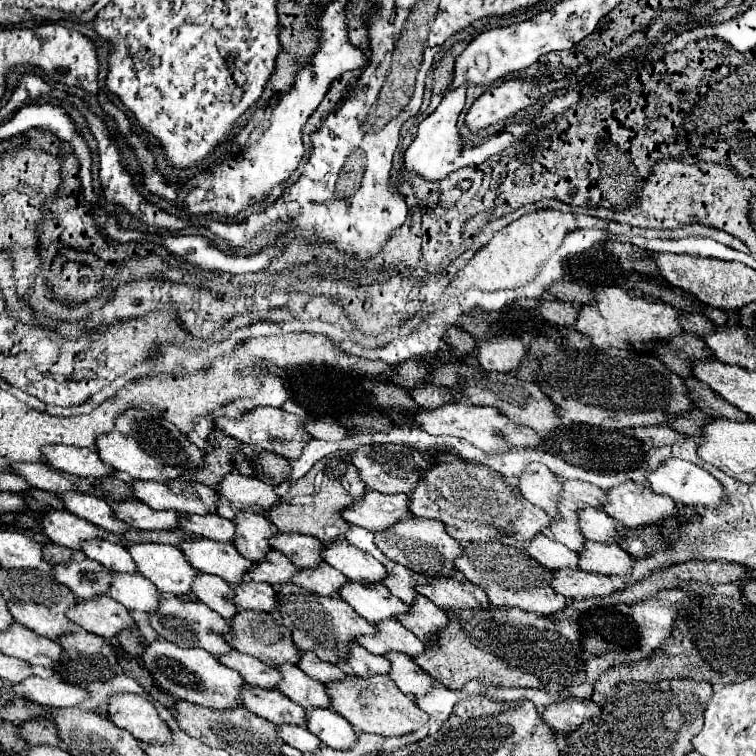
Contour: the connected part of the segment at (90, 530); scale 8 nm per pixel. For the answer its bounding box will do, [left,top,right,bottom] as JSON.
[41,510,99,552]

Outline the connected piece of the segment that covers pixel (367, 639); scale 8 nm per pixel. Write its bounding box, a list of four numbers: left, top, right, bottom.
[355,620,425,656]

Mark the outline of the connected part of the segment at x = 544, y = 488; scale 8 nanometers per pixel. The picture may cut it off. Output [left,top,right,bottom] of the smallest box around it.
[517,462,561,516]

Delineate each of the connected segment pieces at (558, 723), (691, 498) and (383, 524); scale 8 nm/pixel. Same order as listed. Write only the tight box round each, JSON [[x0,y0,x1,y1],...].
[[543,698,599,736],[647,458,723,506],[341,490,411,530]]

